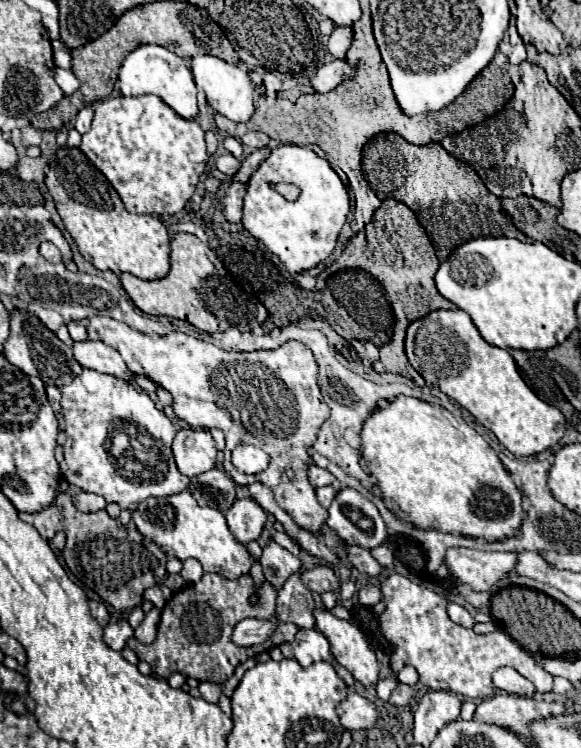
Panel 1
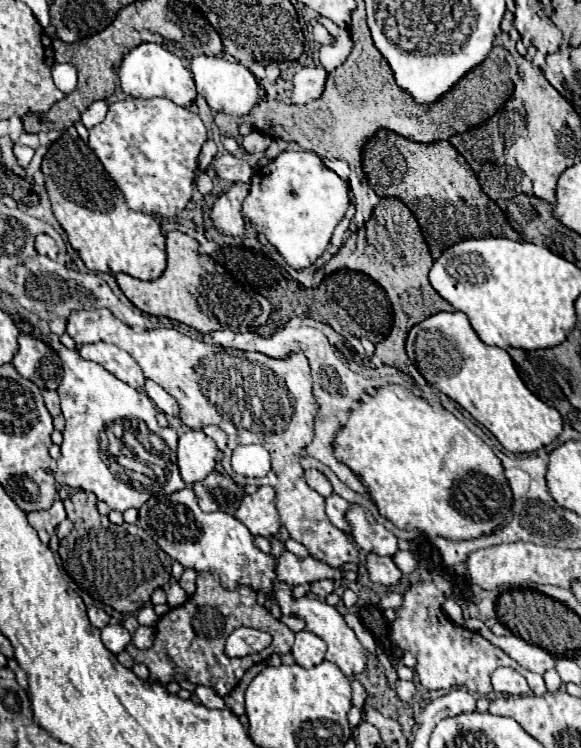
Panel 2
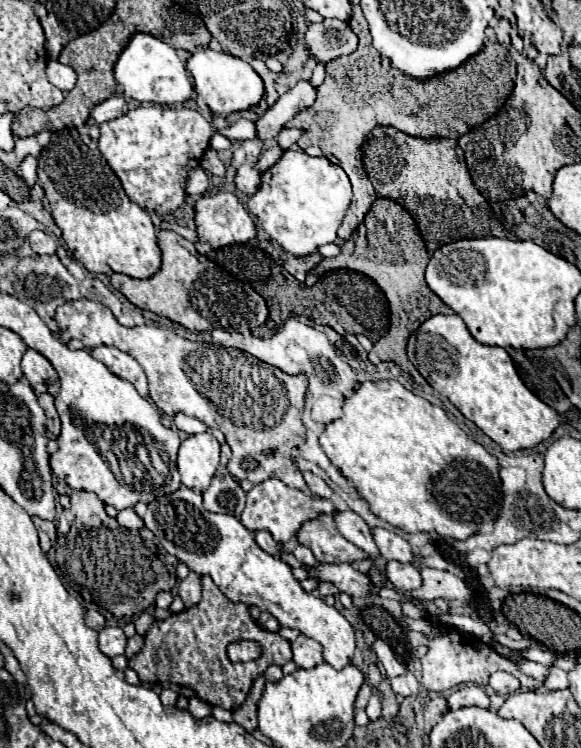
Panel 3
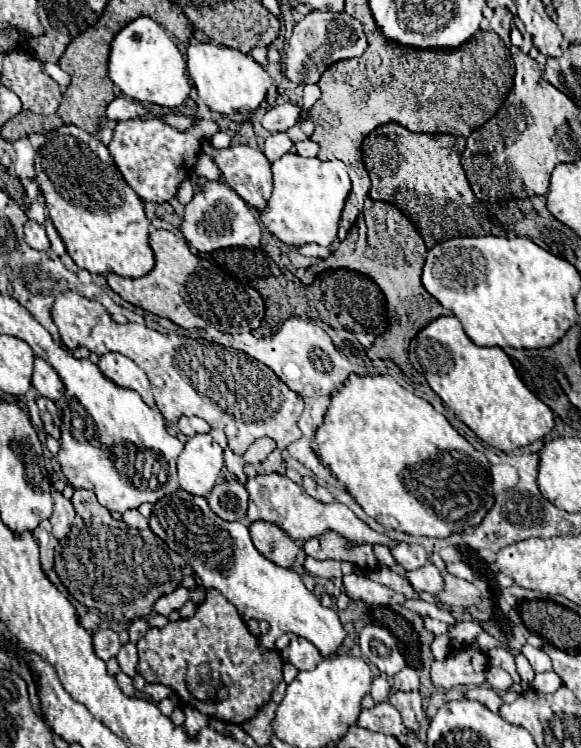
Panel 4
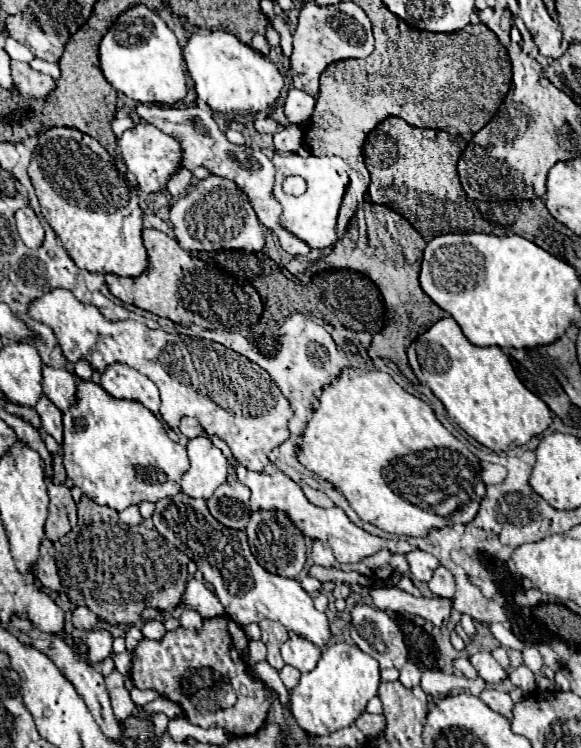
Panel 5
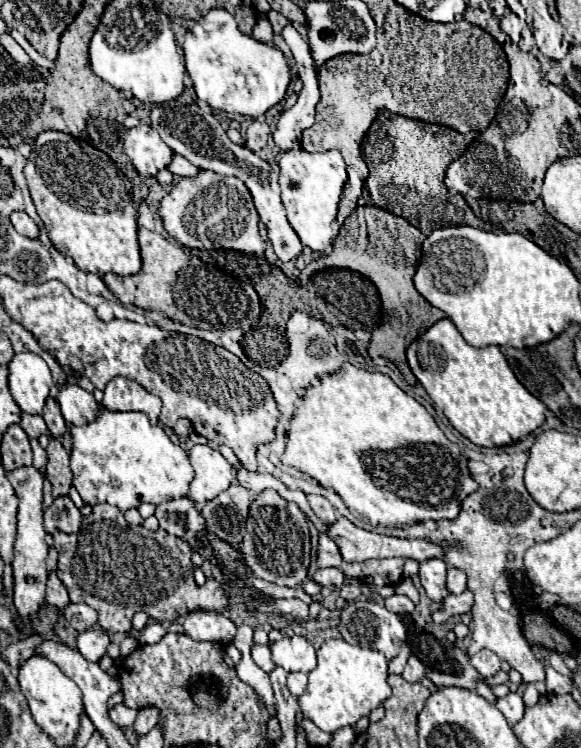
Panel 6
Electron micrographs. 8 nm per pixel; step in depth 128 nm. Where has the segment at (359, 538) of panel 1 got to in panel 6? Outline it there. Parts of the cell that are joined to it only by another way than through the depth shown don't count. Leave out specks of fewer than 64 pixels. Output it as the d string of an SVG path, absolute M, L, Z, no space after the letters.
M440 558L422 560L418 576L420 576L420 584L424 586L426 594L434 602L442 602L448 596L448 590L446 590L446 564Z

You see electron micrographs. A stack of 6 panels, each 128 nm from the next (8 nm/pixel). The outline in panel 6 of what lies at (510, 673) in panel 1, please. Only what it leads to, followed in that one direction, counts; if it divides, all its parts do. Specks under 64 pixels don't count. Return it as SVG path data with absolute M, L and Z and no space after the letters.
M480 650L470 658L470 664L480 672L482 678L490 678L500 670L500 658L494 652Z

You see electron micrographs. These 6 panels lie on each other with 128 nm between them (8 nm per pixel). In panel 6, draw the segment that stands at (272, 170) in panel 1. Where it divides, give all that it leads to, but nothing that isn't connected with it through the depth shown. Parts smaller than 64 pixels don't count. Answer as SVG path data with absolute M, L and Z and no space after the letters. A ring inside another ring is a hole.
M302 148L288 150L278 160L280 166L280 190L282 190L282 202L288 212L288 222L302 240L304 246L312 248L314 252L330 252L330 246L334 242L334 230L332 224L336 220L340 194L343 192L346 182L346 164L340 152L328 150L320 154L304 152ZM296 182L298 188L290 188L290 184Z

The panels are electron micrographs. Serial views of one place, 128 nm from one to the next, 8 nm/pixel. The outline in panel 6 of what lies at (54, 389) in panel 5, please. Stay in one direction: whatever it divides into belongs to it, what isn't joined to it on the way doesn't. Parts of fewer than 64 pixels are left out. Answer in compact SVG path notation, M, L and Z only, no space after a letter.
M60 384L56 402L62 410L62 416L66 424L86 424L96 418L98 412L98 402L94 396L86 390L82 390L78 384Z

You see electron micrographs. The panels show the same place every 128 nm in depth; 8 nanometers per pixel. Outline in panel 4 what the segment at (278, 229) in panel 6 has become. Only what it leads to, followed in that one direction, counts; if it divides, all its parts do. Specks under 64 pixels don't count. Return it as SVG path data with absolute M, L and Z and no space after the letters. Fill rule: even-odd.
M114 98L108 108L106 108L106 118L120 122L120 120L128 120L128 118L142 118L146 116L146 108L140 102L128 100L128 98ZM170 114L170 116L164 116L162 118L166 124L170 124L170 126L174 126L176 130L188 130L190 128L190 124L192 124L192 120L194 118L190 118L190 116L176 116L176 114ZM206 142L202 146L202 154L210 154L214 158L220 172L226 178L226 184L232 186L232 190L236 190L238 196L242 196L250 206L254 206L256 210L266 206L266 200L270 198L270 192L272 192L272 170L270 170L270 162L266 160L266 156L262 154L260 148L250 148L248 144L238 144L234 148L218 150L218 148L210 146L210 142ZM306 244L302 248L296 248L300 254L304 256L314 256L314 258L328 258L330 256L330 250L328 248L322 248L318 244Z

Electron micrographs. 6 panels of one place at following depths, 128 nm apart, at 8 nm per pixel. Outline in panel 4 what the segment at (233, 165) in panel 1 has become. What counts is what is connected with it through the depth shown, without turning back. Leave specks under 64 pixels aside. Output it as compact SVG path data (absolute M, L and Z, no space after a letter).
M202 154L202 156L198 158L198 162L196 162L194 174L196 174L196 176L204 176L204 178L208 178L208 180L216 180L220 172L218 172L218 168L216 168L216 162L212 160L212 156L208 156L208 154Z

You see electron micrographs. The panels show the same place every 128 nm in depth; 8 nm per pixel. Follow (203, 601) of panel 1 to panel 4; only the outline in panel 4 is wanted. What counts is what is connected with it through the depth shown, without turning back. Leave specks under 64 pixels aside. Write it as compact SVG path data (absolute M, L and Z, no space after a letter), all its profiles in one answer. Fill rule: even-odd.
M216 588L206 590L204 602L198 604L196 614L188 620L180 618L176 622L168 622L164 628L150 628L138 642L138 656L140 662L136 670L148 684L170 686L184 704L190 704L212 718L234 724L250 720L256 710L270 700L272 688L282 680L284 666L280 652L262 648L258 638L246 628L246 622L238 614L236 606L232 606ZM200 664L208 664L210 670L220 674L220 680L228 692L226 700L202 702L186 690L184 678L188 666Z

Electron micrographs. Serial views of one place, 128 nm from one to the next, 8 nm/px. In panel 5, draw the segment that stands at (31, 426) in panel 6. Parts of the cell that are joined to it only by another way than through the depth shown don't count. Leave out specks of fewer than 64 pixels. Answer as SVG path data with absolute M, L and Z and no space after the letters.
M8 402L8 404L4 406L4 410L10 412L10 414L14 414L14 416L18 416L18 418L24 418L24 420L30 422L34 428L40 428L40 416L38 416L38 412L36 412L34 408L24 408L24 406L18 406L18 404Z

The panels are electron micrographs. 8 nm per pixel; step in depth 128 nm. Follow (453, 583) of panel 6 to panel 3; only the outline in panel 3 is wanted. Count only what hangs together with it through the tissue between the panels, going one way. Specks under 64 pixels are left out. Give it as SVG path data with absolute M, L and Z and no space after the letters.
M396 560L386 562L386 566L384 566L384 576L386 576L396 588L402 588L402 590L412 590L412 588L418 588L418 586L422 584L420 570L418 570L414 564L400 564L400 562L396 562Z

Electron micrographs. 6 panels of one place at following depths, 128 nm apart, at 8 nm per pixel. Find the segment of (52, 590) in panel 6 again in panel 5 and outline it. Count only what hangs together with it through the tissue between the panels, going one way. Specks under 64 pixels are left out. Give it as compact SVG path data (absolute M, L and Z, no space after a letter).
M44 540L40 544L40 556L38 556L38 562L36 562L36 576L38 576L42 586L56 590L56 592L62 592L58 568L56 568L56 562L54 562L54 546L52 546L50 540Z

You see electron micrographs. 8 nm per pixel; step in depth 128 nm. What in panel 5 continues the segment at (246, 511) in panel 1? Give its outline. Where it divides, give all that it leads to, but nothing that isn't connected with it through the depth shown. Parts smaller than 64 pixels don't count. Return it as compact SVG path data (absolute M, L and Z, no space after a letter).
M238 464L236 474L238 474L238 480L244 486L248 486L250 492L252 492L252 498L250 498L250 510L252 512L256 512L256 510L274 510L274 512L288 514L288 518L296 524L296 528L304 536L308 536L312 540L322 540L322 542L330 544L334 548L336 560L342 562L342 564L360 562L362 558L372 556L376 550L382 550L382 548L386 548L386 550L390 550L394 554L406 554L406 552L414 550L414 546L410 546L404 540L386 540L386 538L378 538L378 536L368 534L366 530L358 528L344 514L344 510L338 508L338 506L332 506L332 508L314 506L312 502L308 502L308 498L304 496L302 488L294 480L290 480L286 474L282 474L280 470L274 472L274 474L262 474L262 472L250 472L242 464Z

